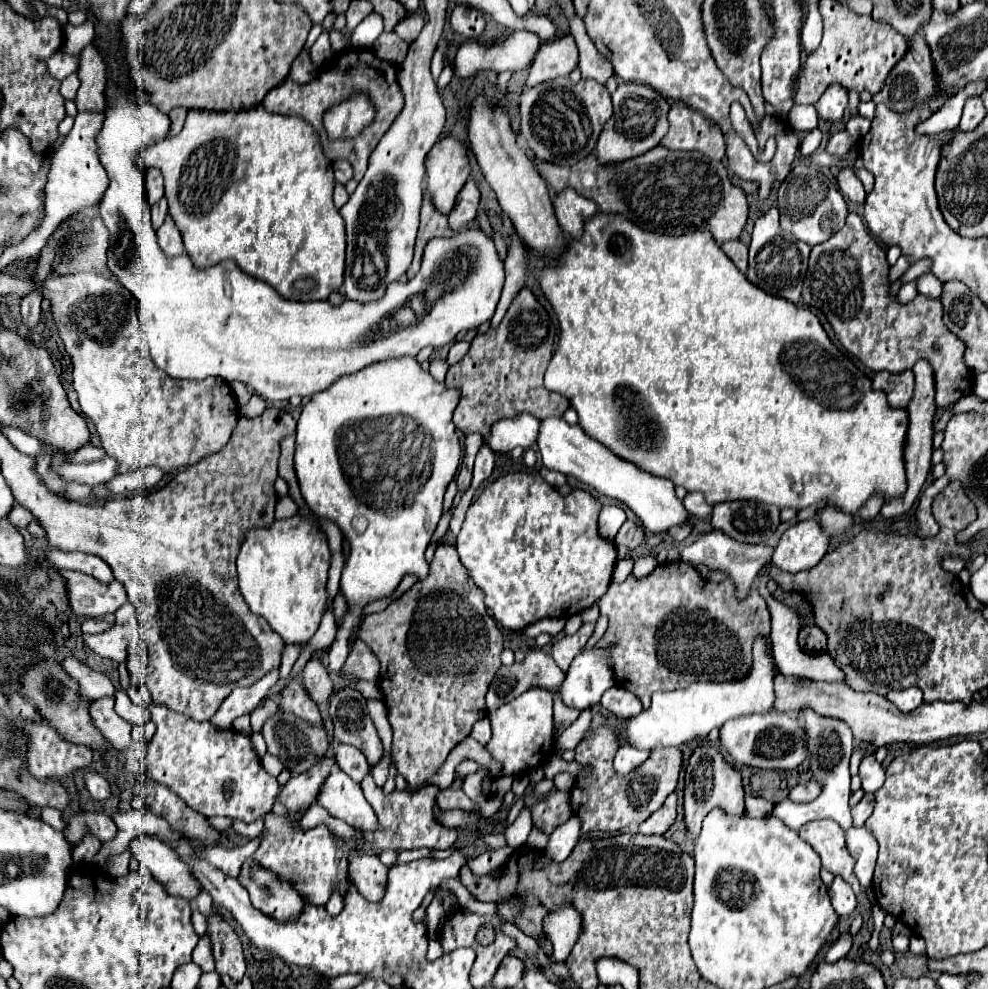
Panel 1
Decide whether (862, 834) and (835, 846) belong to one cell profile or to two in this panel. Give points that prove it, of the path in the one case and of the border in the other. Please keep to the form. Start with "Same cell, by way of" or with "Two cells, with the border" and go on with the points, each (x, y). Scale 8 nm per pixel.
Two cells, with the border (845, 833), (847, 849), (849, 850), (849, 853), (851, 853), (852, 858), (856, 859), (854, 872), (856, 878), (859, 880), (860, 886), (864, 890)

